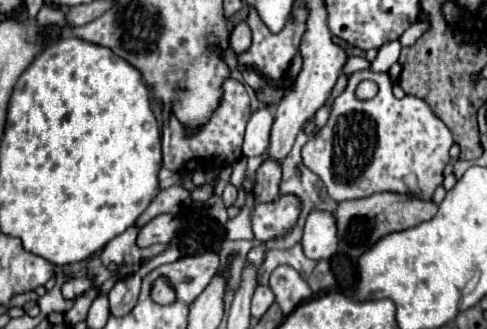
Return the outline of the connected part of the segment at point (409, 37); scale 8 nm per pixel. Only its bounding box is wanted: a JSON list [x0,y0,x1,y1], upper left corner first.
[399,19,429,47]

